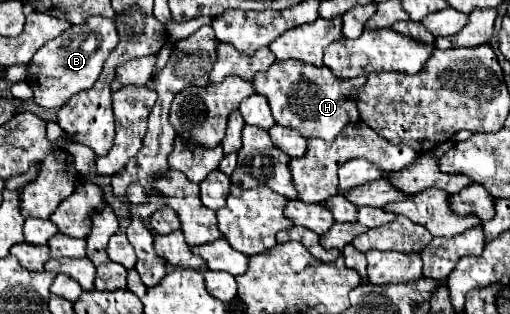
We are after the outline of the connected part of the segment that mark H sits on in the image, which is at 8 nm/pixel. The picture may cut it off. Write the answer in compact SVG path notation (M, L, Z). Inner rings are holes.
M278 60L266 72L258 72L254 76L252 86L254 86L254 90L258 94L262 94L262 96L268 98L270 108L272 108L272 116L274 116L276 124L286 126L286 128L294 128L294 130L298 130L308 140L310 138L320 138L320 140L332 142L348 124L360 120L360 112L358 112L356 100L350 98L350 94L354 90L360 90L360 88L366 86L366 76L358 76L356 80L340 80L326 66L304 64L300 60Z

